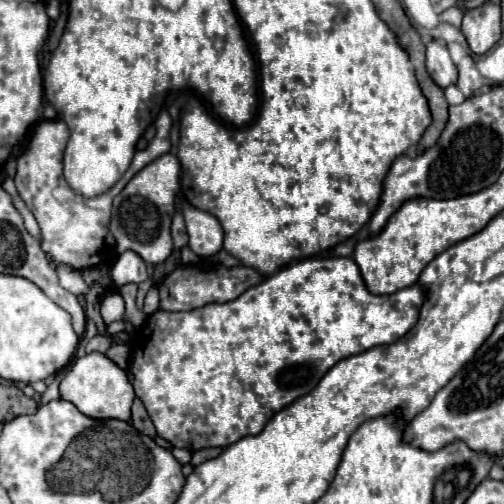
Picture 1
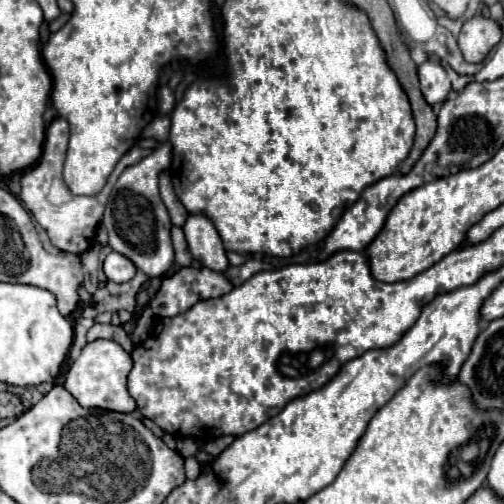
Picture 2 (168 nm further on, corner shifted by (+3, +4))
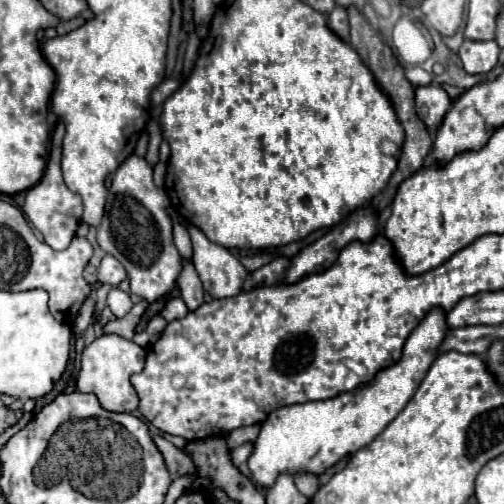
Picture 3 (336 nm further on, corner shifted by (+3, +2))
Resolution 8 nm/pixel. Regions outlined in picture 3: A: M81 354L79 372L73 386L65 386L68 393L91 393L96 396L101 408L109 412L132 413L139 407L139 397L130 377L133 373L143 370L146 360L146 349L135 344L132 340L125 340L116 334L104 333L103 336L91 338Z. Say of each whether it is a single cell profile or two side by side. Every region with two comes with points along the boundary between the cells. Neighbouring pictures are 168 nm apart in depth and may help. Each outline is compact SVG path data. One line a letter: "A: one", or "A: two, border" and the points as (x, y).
A: one

